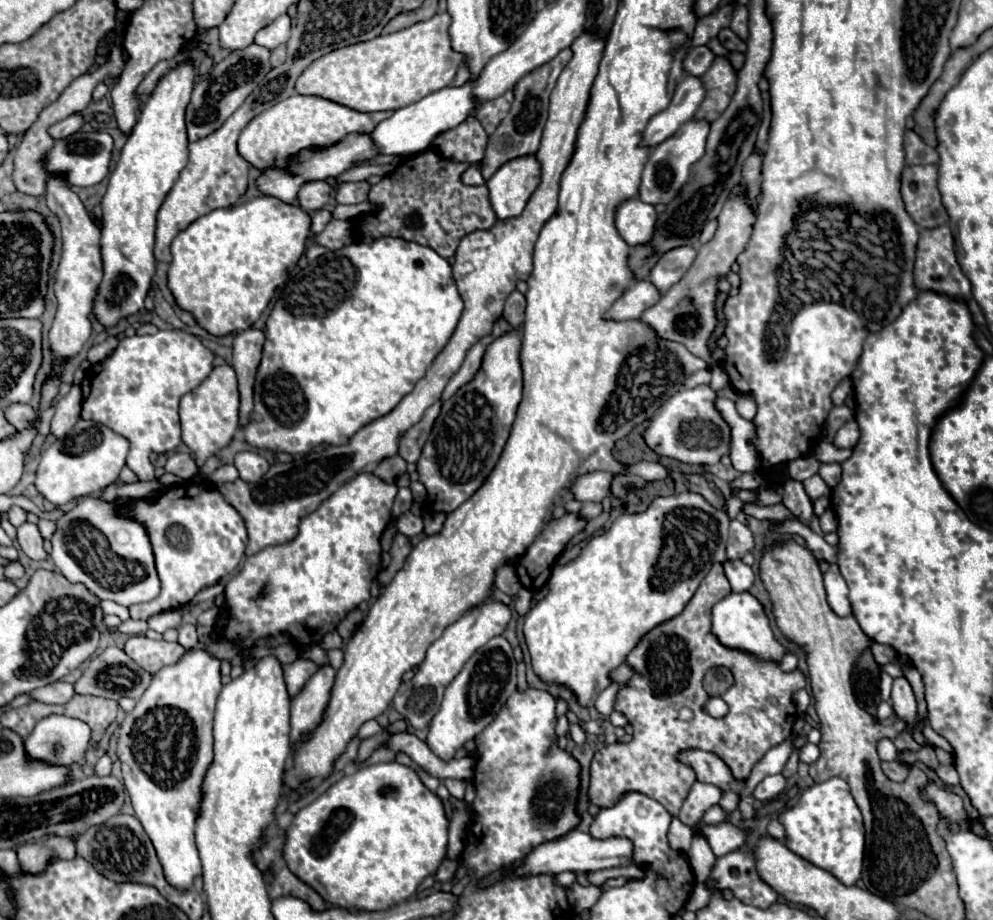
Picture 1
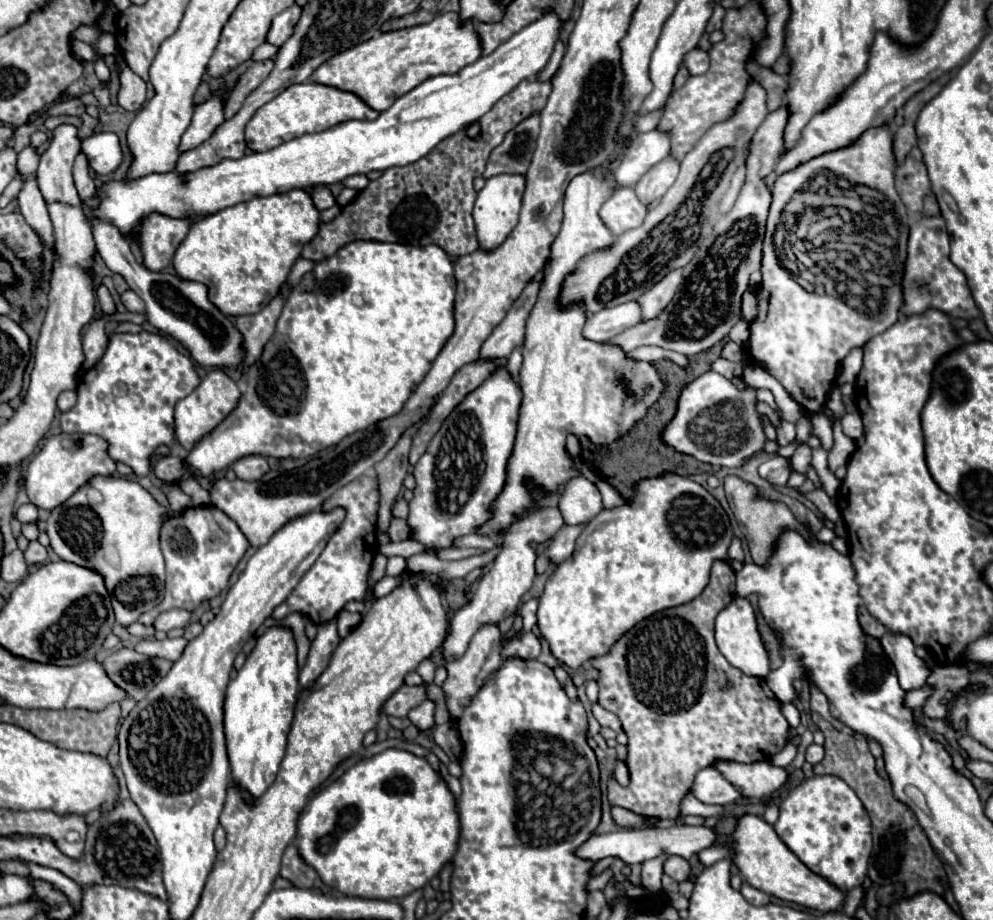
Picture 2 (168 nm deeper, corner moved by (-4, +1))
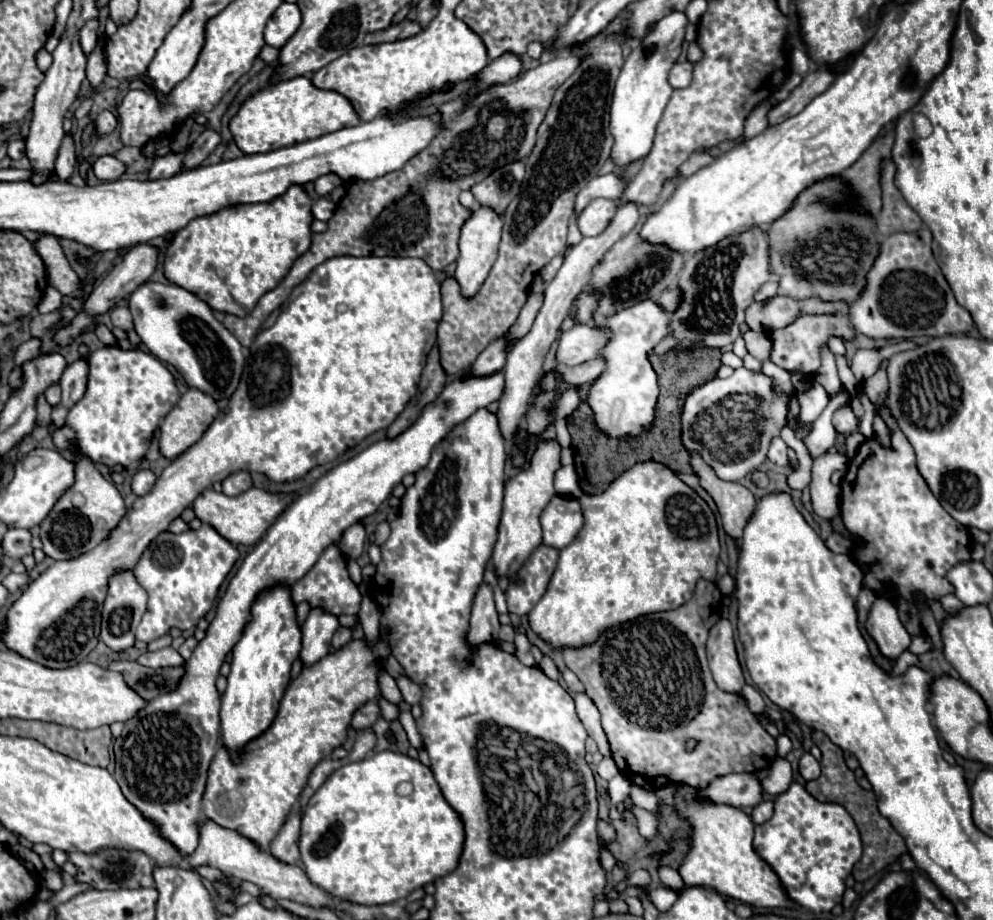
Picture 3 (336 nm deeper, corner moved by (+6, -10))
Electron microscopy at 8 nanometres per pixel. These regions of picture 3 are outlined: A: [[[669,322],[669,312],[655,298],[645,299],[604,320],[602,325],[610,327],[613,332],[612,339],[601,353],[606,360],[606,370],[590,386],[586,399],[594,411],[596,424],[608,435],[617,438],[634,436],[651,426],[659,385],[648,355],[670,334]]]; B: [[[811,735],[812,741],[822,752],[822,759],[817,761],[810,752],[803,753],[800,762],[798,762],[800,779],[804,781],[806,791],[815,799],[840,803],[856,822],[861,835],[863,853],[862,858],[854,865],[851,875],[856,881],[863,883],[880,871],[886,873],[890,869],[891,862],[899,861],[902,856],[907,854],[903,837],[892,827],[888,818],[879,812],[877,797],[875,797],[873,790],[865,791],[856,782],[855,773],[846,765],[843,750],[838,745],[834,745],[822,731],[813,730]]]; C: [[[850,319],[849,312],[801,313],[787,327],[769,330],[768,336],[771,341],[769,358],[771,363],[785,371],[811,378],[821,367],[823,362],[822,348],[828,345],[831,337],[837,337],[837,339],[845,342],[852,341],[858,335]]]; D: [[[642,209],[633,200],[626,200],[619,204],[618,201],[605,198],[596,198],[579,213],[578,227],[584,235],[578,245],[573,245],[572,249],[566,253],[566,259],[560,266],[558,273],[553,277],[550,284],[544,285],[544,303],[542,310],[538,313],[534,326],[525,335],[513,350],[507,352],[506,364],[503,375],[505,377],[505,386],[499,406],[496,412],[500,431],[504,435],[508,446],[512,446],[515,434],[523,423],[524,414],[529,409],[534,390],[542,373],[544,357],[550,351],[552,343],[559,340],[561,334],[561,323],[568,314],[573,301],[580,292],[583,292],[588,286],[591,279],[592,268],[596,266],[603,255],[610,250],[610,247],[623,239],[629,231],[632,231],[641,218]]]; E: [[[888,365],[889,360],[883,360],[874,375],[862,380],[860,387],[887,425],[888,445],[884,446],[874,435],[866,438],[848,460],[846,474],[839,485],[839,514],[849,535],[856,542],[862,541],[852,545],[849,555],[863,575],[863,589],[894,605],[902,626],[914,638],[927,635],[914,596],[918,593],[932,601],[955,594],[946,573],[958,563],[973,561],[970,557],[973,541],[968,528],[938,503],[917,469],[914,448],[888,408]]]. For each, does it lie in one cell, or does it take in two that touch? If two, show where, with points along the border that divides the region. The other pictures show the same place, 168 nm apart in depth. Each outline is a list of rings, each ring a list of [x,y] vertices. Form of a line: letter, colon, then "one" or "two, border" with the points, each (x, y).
A: one
B: two, border (819, 761), (820, 773), (815, 778), (804, 782)
C: one
D: two, border (619, 204), (617, 211), (603, 231), (594, 236), (584, 237)
E: one

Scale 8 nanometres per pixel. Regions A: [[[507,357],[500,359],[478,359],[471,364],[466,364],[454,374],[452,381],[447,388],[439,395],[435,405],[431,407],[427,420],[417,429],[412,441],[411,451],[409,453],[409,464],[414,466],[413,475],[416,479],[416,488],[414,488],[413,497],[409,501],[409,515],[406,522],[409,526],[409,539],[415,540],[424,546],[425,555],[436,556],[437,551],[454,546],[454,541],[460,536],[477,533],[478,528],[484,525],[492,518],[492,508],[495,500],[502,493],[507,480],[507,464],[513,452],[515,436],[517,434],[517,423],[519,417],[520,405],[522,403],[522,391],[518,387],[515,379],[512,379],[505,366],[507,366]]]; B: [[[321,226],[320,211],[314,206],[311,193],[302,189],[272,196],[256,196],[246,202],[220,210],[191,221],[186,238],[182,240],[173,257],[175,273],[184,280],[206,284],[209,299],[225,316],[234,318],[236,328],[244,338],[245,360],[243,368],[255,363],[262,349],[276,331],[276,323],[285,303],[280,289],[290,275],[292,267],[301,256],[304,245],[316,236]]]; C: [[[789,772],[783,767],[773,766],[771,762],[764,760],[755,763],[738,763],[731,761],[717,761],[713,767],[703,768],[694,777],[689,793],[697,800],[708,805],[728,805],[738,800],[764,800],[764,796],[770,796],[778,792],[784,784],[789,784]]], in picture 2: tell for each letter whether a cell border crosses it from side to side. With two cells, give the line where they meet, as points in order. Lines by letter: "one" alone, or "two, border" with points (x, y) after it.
A: two, border (504, 368), (500, 367), (494, 371), (443, 420), (414, 466)
B: two, border (279, 293), (274, 295), (258, 311), (237, 315), (234, 318)
C: two, border (713, 766), (739, 789), (743, 797)

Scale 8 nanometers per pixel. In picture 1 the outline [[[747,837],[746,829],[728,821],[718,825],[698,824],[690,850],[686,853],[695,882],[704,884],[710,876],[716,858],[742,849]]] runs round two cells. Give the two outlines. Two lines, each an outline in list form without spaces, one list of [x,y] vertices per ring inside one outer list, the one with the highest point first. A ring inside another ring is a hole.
[[[719,823],[718,825],[698,824],[695,831],[700,832],[706,838],[716,858],[731,853],[736,849],[742,849],[748,837],[748,831],[732,823]]]
[[[694,831],[693,842],[686,854],[695,882],[704,884],[716,862],[716,854],[712,852],[708,841],[700,832]]]

